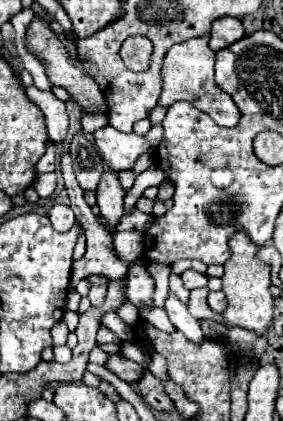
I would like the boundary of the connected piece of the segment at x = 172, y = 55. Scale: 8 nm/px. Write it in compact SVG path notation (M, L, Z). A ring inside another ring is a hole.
M208 34L172 46L162 60L160 74L162 74L162 94L158 98L160 106L170 106L178 100L186 100L186 102L192 102L202 112L206 112L218 126L236 126L238 124L240 112L238 112L236 104L214 82L214 52L208 48Z

